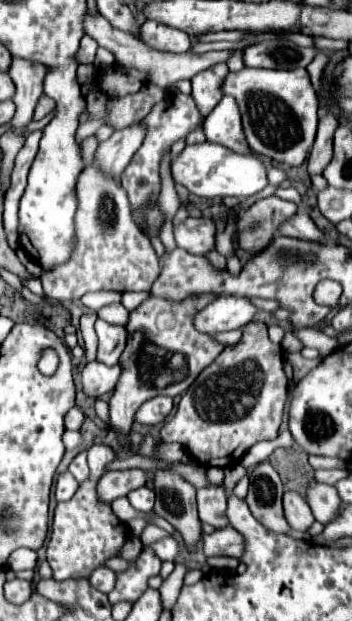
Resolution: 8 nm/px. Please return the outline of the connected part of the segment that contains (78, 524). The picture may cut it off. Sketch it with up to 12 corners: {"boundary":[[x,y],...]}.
{"boundary":[[88,448],[90,478],[54,510],[46,558],[56,580],[86,578],[126,542],[128,526],[98,502],[116,460]]}

